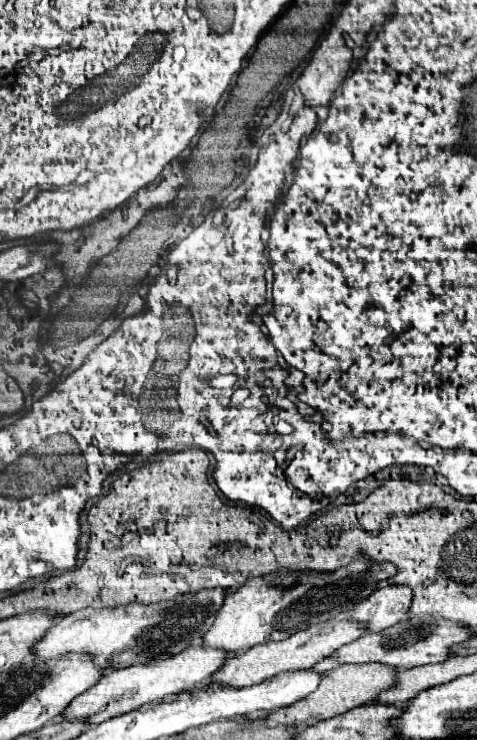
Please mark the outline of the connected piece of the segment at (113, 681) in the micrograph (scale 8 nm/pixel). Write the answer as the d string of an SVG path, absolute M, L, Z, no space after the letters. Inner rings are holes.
M192 644L180 654L174 654L172 658L160 658L160 662L148 662L140 666L128 666L128 668L116 668L108 672L96 686L92 686L88 692L80 694L60 716L60 720L86 720L88 724L100 724L104 720L110 720L118 714L126 714L130 710L138 710L140 706L152 706L164 700L170 694L186 692L194 688L196 684L212 678L220 666L228 660L230 652L226 650L212 650L210 646L198 646Z

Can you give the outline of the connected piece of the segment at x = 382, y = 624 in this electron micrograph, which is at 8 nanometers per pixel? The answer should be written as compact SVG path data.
M390 584L372 592L364 602L356 604L350 610L350 616L368 624L370 632L380 632L404 620L404 616L408 614L410 600L412 590L408 590L408 586Z

